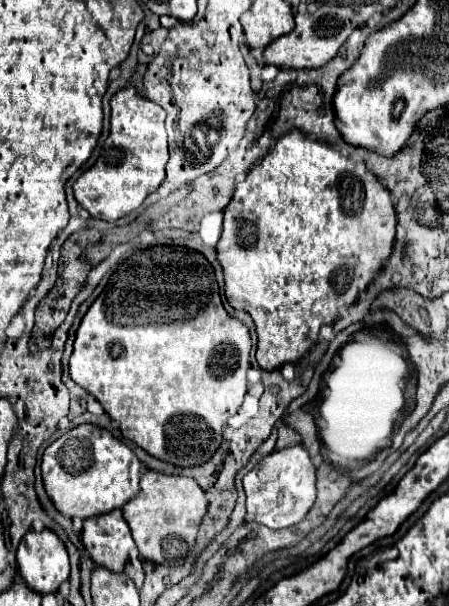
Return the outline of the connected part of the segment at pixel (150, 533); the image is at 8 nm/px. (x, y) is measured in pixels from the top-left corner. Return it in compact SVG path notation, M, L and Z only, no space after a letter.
M145 471L141 475L141 491L123 507L123 517L131 527L143 561L163 567L181 567L187 553L195 547L199 525L207 513L205 491L189 477L163 475Z

